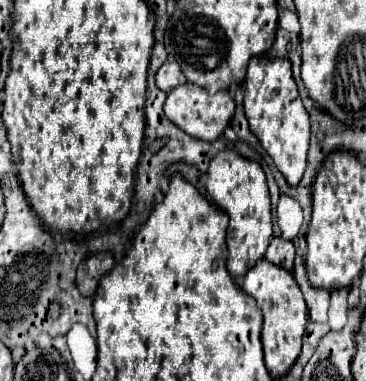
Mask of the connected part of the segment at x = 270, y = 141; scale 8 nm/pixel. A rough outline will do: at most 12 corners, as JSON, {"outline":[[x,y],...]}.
{"outline":[[253,58],[243,106],[287,184],[307,164],[309,114],[287,58]]}

